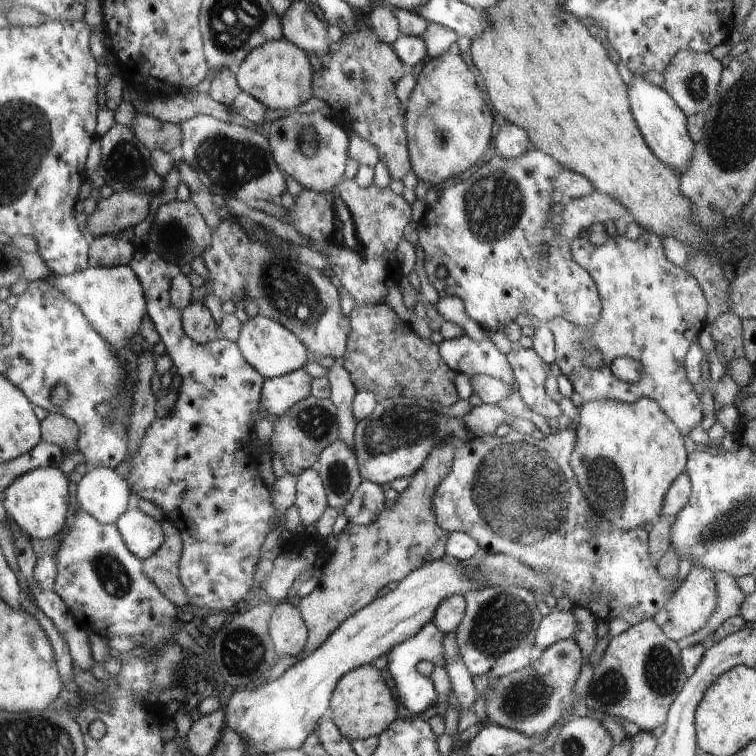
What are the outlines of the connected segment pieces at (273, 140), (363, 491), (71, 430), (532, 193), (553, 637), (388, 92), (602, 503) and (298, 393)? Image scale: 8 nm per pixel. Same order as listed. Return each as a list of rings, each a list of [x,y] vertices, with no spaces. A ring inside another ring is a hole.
[[[291,111],[288,116],[275,119],[268,124],[265,133],[270,141],[271,151],[275,153],[276,164],[303,188],[318,193],[328,192],[342,178],[344,164],[348,160],[348,136],[328,118],[324,118],[320,111]]]
[[[364,480],[341,514],[357,525],[375,523],[386,506],[384,496],[386,494],[380,484]]]
[[[48,413],[43,420],[43,440],[65,449],[74,448],[80,436],[79,426],[71,418]]]
[[[536,148],[517,158],[502,158],[494,153],[465,178],[444,188],[436,204],[428,206],[422,220],[417,223],[419,244],[425,254],[424,266],[430,284],[436,288],[439,298],[460,298],[466,314],[486,331],[503,331],[518,314],[530,314],[540,324],[556,316],[585,328],[594,328],[600,322],[603,302],[594,277],[587,269],[578,266],[576,260],[572,260],[568,242],[558,238],[558,248],[554,246],[552,232],[556,232],[556,228],[547,226],[549,216],[554,217],[556,212],[552,182],[560,176],[561,169],[562,166],[552,156]],[[540,244],[550,244],[550,250],[544,250],[542,256]],[[440,266],[447,271],[444,278],[437,277]]]
[[[557,607],[552,608],[551,614],[543,618],[539,632],[535,635],[537,652],[533,655],[532,660],[540,658],[541,653],[555,642],[574,636],[574,630],[576,630],[574,614]]]
[[[358,16],[355,19],[356,26],[348,29],[338,42],[333,42],[330,52],[326,52],[324,56],[321,69],[316,71],[312,90],[316,98],[329,103],[334,118],[347,119],[352,130],[357,132],[360,138],[378,148],[379,160],[386,164],[391,180],[402,180],[410,172],[407,136],[404,134],[404,110],[400,100],[396,98],[396,84],[404,76],[404,70],[398,53],[374,34],[367,19]]]
[[[602,398],[583,402],[579,407],[578,427],[571,468],[587,504],[592,504],[592,514],[606,518],[620,530],[644,527],[662,514],[664,498],[672,482],[687,468],[684,438],[671,417],[650,398],[636,400],[634,404]]]
[[[304,369],[264,383],[262,407],[272,416],[284,416],[296,403],[311,394],[312,377]]]

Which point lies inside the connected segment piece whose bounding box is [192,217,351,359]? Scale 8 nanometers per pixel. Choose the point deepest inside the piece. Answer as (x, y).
(299, 296)

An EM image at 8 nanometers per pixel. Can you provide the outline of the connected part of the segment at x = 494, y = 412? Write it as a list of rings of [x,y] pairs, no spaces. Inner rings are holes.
[[[486,403],[475,406],[463,416],[464,426],[474,437],[494,435],[500,424],[511,424],[514,418],[498,405]]]

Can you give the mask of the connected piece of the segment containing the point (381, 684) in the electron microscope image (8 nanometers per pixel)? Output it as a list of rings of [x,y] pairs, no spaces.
[[[362,665],[352,672],[347,672],[339,680],[332,695],[329,717],[349,741],[379,737],[395,722],[396,700],[392,690],[386,686],[386,680],[374,666]]]

